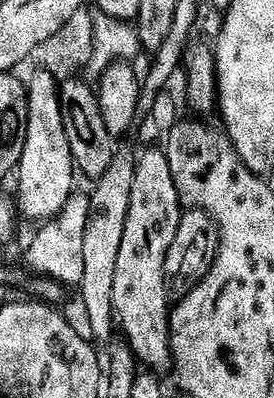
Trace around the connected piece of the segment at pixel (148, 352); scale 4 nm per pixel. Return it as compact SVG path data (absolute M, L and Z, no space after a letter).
M164 151L141 152L137 157L137 169L134 176L134 189L131 192L130 212L127 214L126 230L123 231L123 242L119 249L115 269L114 310L119 328L138 361L148 371L162 374L174 367L173 347L169 341L169 317L171 315L171 297L169 287L165 285L165 263L167 250L175 242L179 222L183 215L183 205L175 190L175 178L171 178L171 166Z

